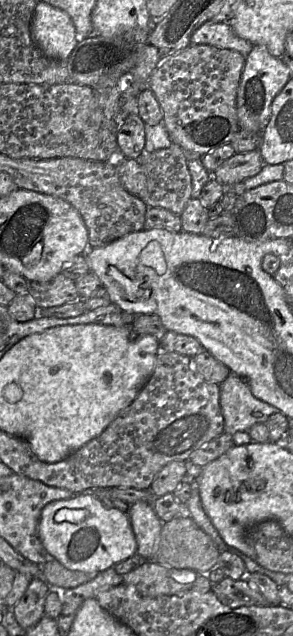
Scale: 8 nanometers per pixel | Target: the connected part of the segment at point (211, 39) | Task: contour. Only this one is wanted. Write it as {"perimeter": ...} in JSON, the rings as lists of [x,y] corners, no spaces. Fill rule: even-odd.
{"perimeter":[[[209,20],[203,23],[191,36],[192,44],[206,44],[240,52],[246,57],[253,44],[235,34],[228,22]]]}

